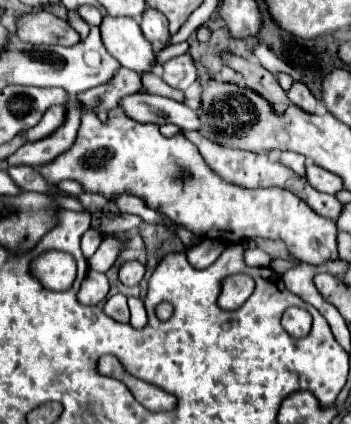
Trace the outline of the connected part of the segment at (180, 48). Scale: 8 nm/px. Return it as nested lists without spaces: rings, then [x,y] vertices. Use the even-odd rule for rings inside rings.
[[[187,41],[168,46],[162,51],[160,51],[159,53],[157,53],[156,61],[159,65],[163,65],[171,58],[186,53],[188,51],[188,48],[189,48],[189,44]]]

